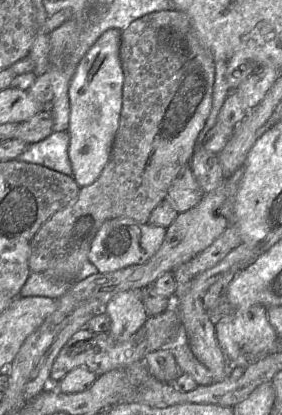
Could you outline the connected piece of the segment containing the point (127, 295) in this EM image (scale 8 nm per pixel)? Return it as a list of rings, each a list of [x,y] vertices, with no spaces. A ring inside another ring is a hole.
[[[129,290],[116,294],[105,306],[111,321],[109,336],[123,342],[135,334],[147,321],[142,301],[142,290]]]

